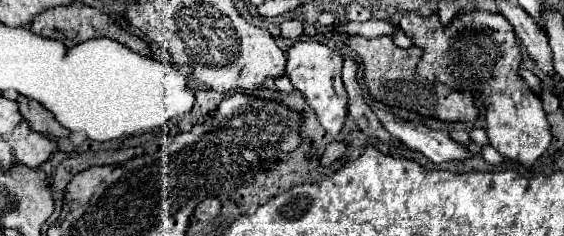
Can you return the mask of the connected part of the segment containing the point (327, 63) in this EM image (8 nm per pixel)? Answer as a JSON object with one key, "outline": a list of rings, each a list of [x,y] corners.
{"outline":[[[298,40],[288,52],[288,64],[286,74],[296,90],[300,90],[308,102],[308,106],[316,112],[322,128],[336,136],[340,134],[346,114],[348,114],[348,96],[342,84],[342,56],[336,50],[330,50],[328,46],[320,42],[308,42]]]}

